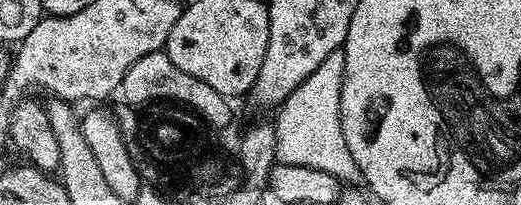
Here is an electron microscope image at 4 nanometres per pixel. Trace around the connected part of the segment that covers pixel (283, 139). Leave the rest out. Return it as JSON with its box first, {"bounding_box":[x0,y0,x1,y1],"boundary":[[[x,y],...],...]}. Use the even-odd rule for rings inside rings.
{"bounding_box":[276,52,362,186],"boundary":[[[332,52],[323,58],[323,63],[276,109],[277,158],[280,163],[291,166],[311,166],[311,170],[327,170],[337,180],[349,186],[362,183],[359,166],[347,150],[347,138],[343,138],[341,125],[341,77],[343,56]]]}

